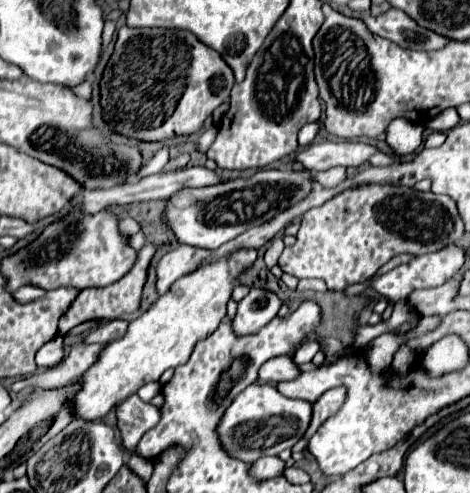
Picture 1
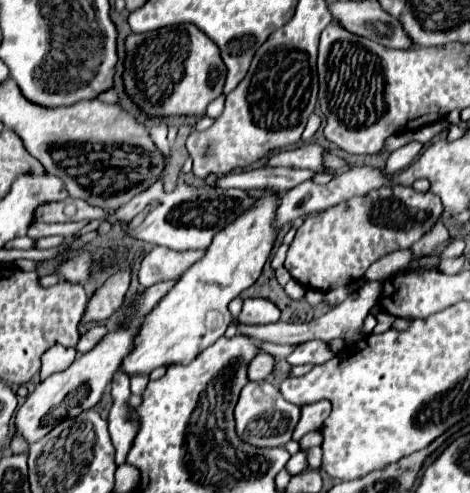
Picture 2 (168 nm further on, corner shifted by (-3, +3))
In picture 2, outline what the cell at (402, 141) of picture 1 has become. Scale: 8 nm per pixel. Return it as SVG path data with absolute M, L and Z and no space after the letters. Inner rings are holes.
M411 142L411 144L407 144L407 146L403 146L403 148L395 150L395 152L391 152L389 160L387 160L387 166L385 166L385 172L387 174L395 174L395 172L403 170L411 160L415 160L415 156L421 152L421 148L423 148L423 144Z

